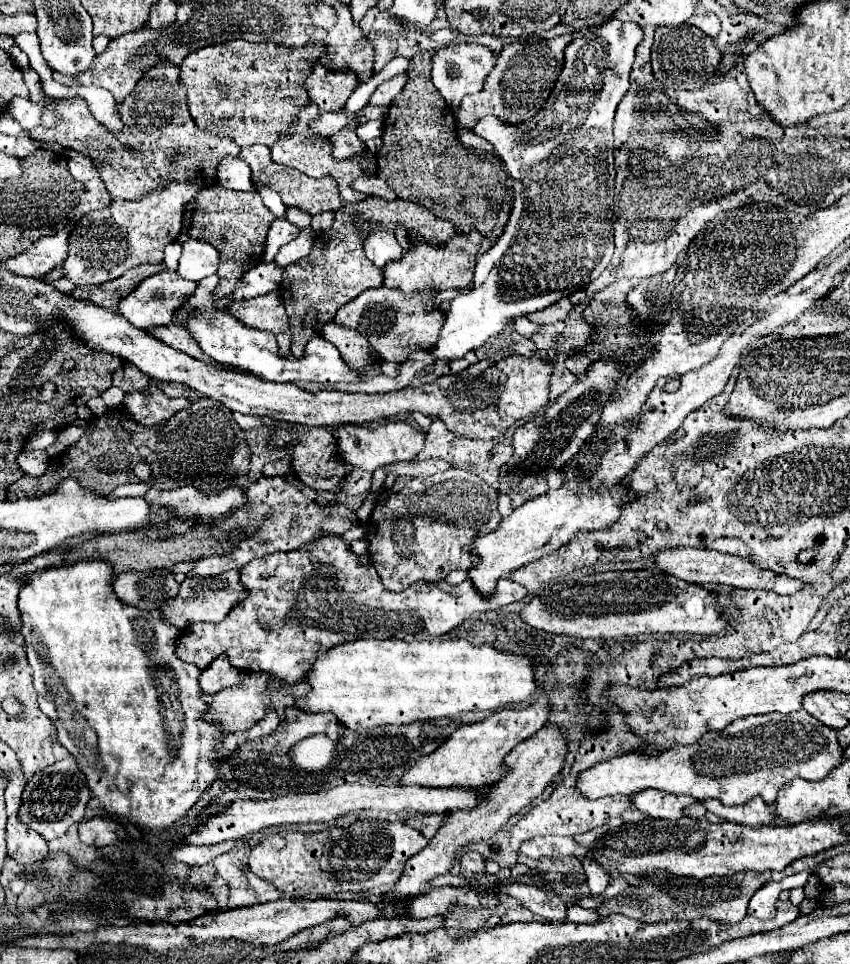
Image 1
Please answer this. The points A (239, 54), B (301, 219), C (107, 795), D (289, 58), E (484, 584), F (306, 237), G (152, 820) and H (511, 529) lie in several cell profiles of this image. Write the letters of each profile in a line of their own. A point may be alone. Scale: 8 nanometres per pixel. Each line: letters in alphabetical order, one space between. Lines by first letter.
A D
B
C G
E H
F

